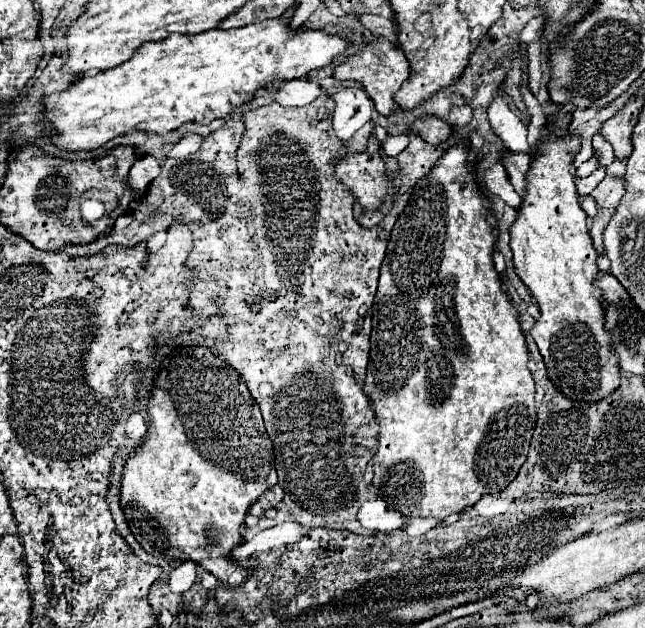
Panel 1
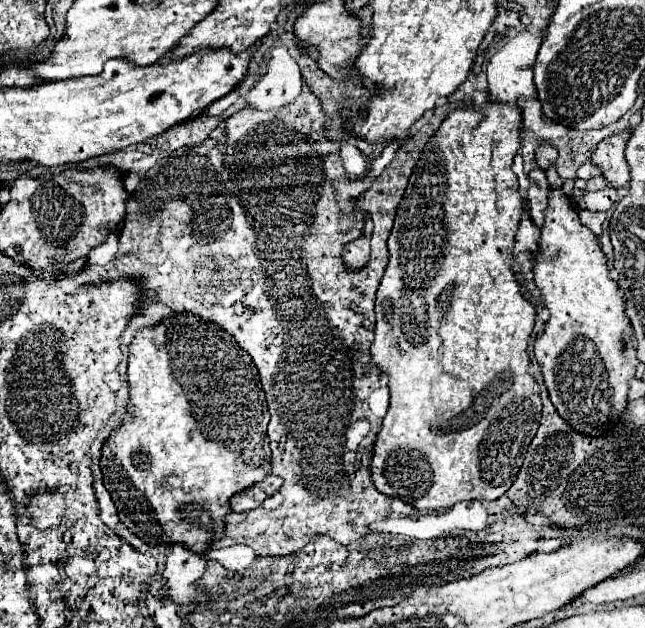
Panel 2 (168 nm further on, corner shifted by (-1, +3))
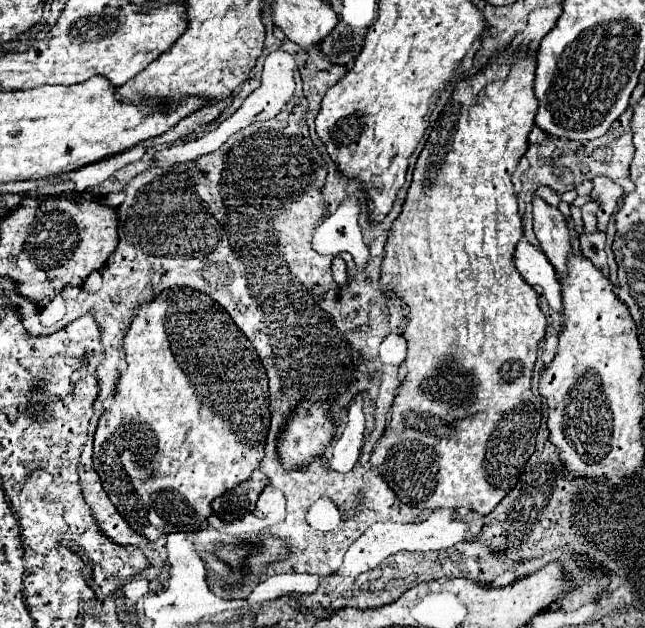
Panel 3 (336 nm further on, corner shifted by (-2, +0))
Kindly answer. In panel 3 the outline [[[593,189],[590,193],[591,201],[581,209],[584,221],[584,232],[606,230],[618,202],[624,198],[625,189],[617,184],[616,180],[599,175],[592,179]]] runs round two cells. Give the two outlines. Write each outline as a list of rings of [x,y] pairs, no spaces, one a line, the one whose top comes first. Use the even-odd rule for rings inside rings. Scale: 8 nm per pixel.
[[[599,175],[592,179],[592,185],[590,197],[592,200],[600,202],[597,230],[606,230],[618,202],[624,198],[625,189],[618,185],[616,180],[610,179],[606,175]]]
[[[591,200],[581,208],[582,220],[584,221],[584,232],[593,232],[597,230],[598,225],[598,210],[600,209],[600,202]]]

